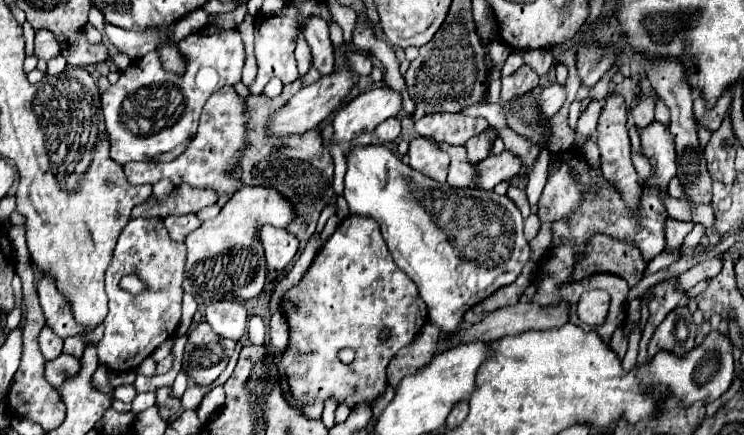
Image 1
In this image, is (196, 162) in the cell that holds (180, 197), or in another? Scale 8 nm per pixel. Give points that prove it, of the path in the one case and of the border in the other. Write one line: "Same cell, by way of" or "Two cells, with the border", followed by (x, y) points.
Two cells, with the border (175, 187), (181, 187), (183, 184), (190, 184), (190, 187), (210, 188), (212, 191), (217, 191), (218, 197)

